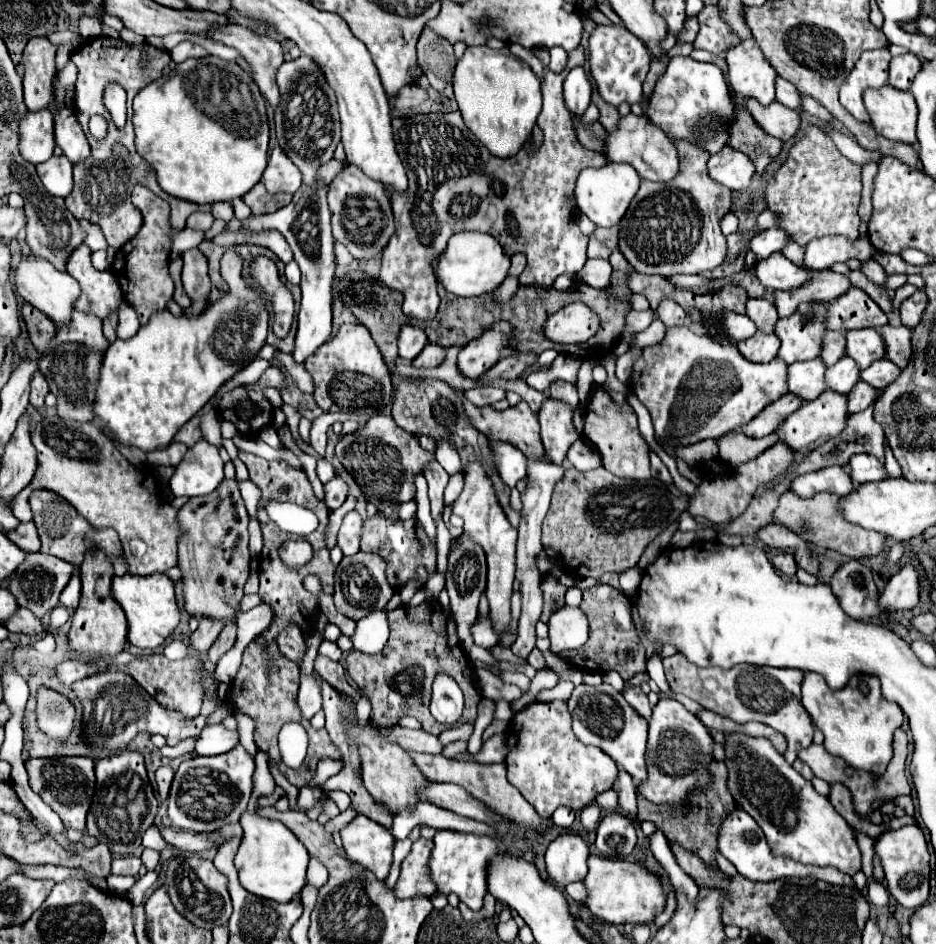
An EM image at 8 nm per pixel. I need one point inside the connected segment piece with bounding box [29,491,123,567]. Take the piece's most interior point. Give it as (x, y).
(64, 533)

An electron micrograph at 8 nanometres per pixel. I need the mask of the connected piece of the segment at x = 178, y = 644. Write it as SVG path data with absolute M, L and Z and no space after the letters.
M179 639L171 641L171 643L165 647L165 651L163 651L163 655L165 655L167 659L183 659L187 653L189 653L189 647L187 647L183 641L179 641Z

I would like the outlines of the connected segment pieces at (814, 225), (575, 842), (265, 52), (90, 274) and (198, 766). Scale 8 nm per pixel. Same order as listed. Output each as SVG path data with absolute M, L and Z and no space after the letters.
M811 125L803 131L803 135L789 149L785 163L767 179L767 187L763 191L765 203L769 211L773 211L779 221L777 227L791 235L791 241L805 247L811 239L823 235L843 235L847 239L859 237L859 201L861 201L861 167L847 157L843 157L831 139L823 133L819 125Z
M561 833L555 837L545 853L547 873L559 885L567 885L571 881L581 881L587 875L587 843L573 833Z
M227 25L211 31L215 41L235 47L255 73L255 83L259 85L263 97L275 109L279 107L279 85L275 83L275 71L283 61L281 43L269 35L259 35L257 31L241 25Z
M85 243L71 253L65 269L81 285L81 295L75 301L75 309L83 313L93 313L101 319L105 319L107 313L119 309L123 293L115 275L111 271L107 273L93 267L91 249Z
M241 747L215 757L193 757L179 765L169 791L171 827L181 831L215 831L229 821L237 821L245 811L251 795L251 775L255 771L253 757Z

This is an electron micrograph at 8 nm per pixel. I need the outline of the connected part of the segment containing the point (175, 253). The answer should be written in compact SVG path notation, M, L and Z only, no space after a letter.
M183 229L183 231L171 233L171 239L173 239L173 245L171 245L171 255L169 255L169 259L175 261L175 259L181 257L183 251L197 247L197 245L203 241L203 233L201 233L201 231Z

